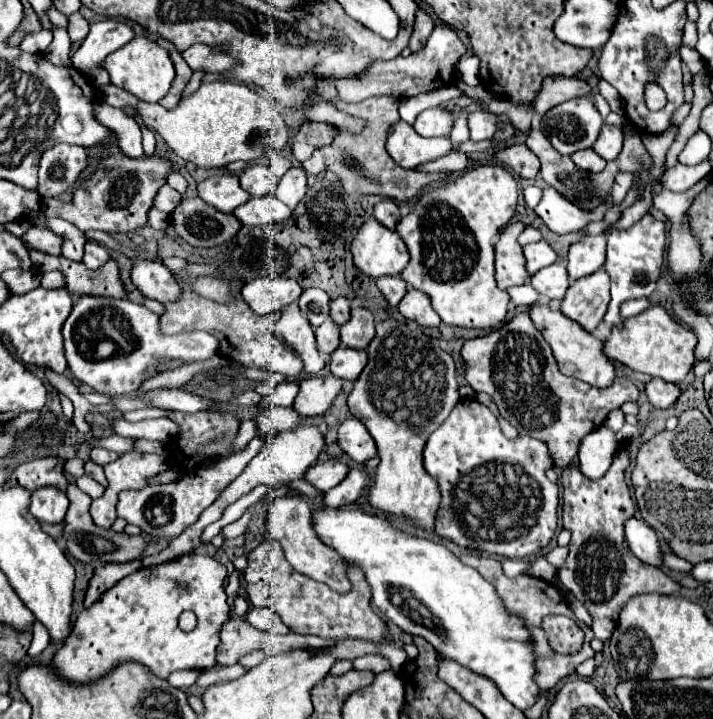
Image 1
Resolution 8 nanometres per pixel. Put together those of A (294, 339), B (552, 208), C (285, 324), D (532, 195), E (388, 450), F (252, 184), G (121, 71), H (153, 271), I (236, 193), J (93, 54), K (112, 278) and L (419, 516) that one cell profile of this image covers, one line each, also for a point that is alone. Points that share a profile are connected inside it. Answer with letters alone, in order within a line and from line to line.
A C
B
D
E L
F
G
H
I
J
K

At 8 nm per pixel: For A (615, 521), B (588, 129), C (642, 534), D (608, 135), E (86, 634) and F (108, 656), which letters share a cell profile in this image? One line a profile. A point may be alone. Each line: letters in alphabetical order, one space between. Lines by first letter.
A
B
C
D
E F

